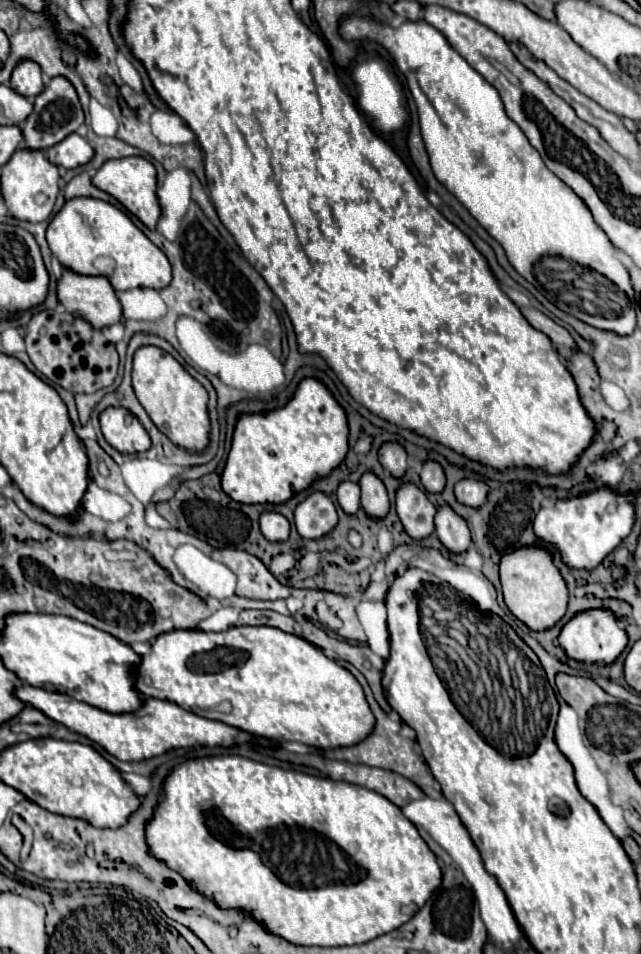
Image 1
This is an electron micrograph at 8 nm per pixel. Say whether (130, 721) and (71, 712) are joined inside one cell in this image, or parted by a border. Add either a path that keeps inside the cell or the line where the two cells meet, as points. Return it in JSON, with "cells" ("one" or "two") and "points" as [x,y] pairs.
{"cells":"one","points":[[115,730],[103,731],[75,714]]}

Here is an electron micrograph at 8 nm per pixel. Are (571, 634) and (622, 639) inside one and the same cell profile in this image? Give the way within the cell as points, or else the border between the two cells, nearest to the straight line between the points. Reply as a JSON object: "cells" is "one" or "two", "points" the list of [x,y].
{"cells":"one","points":[[598,655]]}

